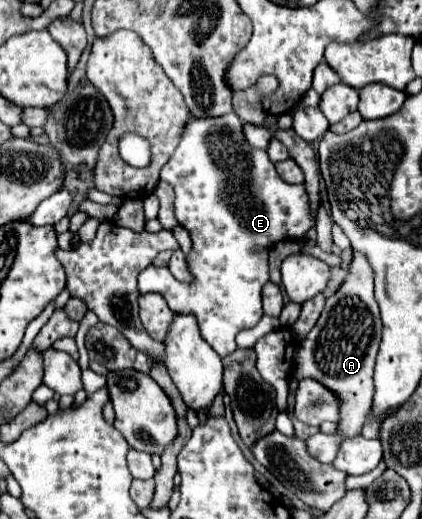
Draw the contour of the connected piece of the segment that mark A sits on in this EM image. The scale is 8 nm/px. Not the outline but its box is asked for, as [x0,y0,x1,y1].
[294,251,382,463]

